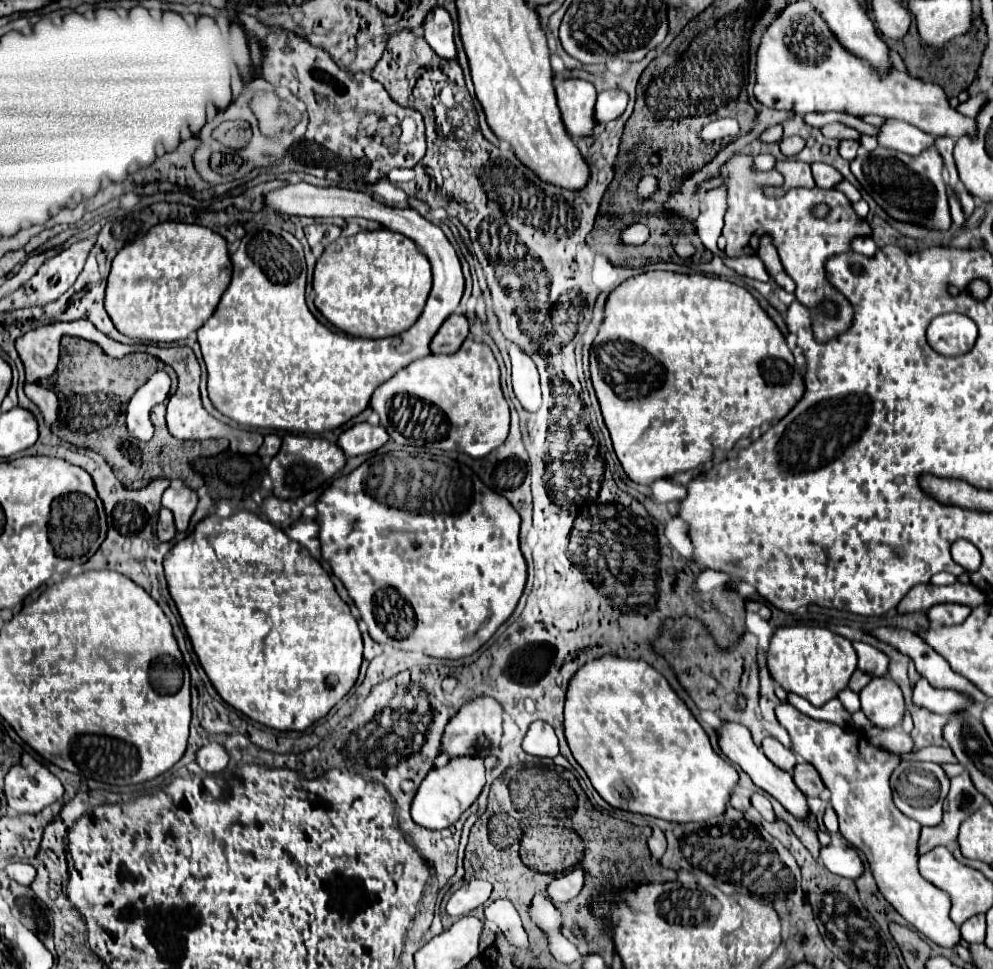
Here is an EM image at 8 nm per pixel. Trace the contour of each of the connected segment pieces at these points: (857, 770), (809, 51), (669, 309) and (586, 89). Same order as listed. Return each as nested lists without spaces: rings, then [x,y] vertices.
[[[789,703],[779,705],[775,715],[777,721],[789,731],[795,753],[819,771],[825,787],[831,791],[831,805],[839,817],[839,831],[867,857],[881,895],[923,937],[939,947],[955,949],[961,935],[959,927],[953,925],[949,917],[949,895],[925,881],[917,871],[917,839],[921,825],[905,817],[891,799],[889,777],[899,765],[899,755],[873,747],[867,741],[867,735],[859,729],[841,729],[825,721],[815,721],[799,713]]]
[[[791,3],[779,19],[763,33],[757,51],[757,83],[755,97],[767,107],[785,109],[793,113],[811,111],[845,111],[855,117],[881,115],[899,119],[933,137],[975,137],[977,121],[957,113],[947,103],[943,89],[935,83],[917,81],[899,69],[889,75],[875,73],[865,61],[847,53],[817,11],[805,3]]]
[[[652,270],[641,273],[637,277],[629,277],[609,293],[605,301],[603,323],[591,345],[589,369],[591,369],[595,395],[601,405],[603,421],[611,433],[615,453],[625,473],[635,483],[643,483],[643,485],[649,485],[659,477],[671,477],[679,471],[697,469],[699,465],[711,461],[713,449],[729,451],[741,437],[749,437],[749,433],[755,427],[761,427],[765,421],[773,421],[773,419],[779,421],[781,417],[785,417],[795,407],[795,403],[803,397],[803,389],[805,389],[801,369],[795,365],[793,355],[785,343],[785,337],[781,335],[777,325],[769,319],[769,315],[759,307],[757,299],[745,287],[723,281],[723,279],[713,279],[705,275],[685,275],[685,273],[673,273],[673,271]]]
[[[567,79],[563,83],[557,83],[555,91],[567,133],[573,139],[591,137],[599,127],[593,121],[597,101],[595,87],[583,79]]]

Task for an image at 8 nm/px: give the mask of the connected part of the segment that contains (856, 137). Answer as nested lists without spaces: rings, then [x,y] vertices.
[[[831,123],[821,127],[821,133],[825,137],[835,137],[835,139],[853,139],[853,141],[861,141],[861,133],[843,125],[843,123]]]

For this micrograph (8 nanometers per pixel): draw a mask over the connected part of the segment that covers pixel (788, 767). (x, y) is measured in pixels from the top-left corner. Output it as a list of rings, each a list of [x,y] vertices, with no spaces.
[[[765,737],[763,739],[763,753],[765,753],[765,757],[773,763],[773,765],[777,765],[779,769],[785,769],[785,771],[793,771],[793,767],[795,767],[795,753],[793,751],[789,751],[789,749],[785,749],[775,737]]]

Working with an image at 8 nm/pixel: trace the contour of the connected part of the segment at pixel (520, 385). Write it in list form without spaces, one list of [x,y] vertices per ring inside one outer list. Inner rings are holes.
[[[511,345],[509,349],[511,363],[513,363],[513,391],[525,411],[535,413],[541,407],[541,387],[539,387],[539,373],[533,359],[523,353],[519,347]]]

